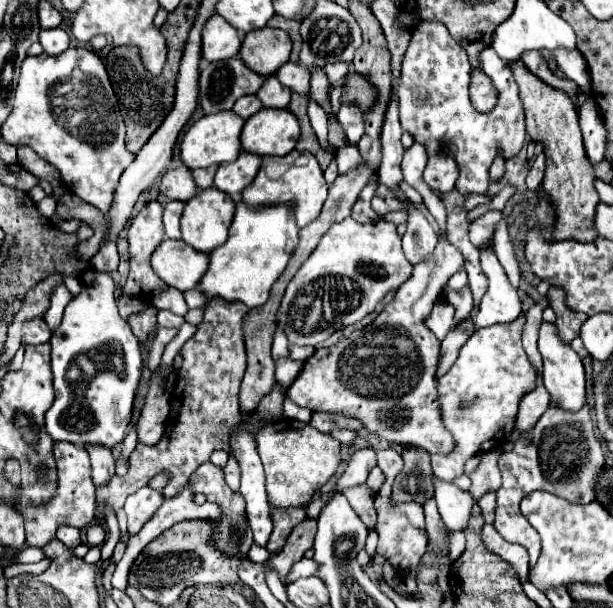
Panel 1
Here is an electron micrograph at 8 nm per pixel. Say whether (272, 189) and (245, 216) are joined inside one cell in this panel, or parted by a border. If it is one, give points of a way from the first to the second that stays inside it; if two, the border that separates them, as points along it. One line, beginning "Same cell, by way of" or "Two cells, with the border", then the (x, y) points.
Two cells, with the border (239, 199), (244, 200), (244, 203), (253, 208), (271, 204), (293, 204), (296, 223), (299, 228)

